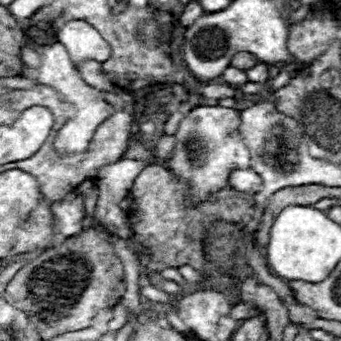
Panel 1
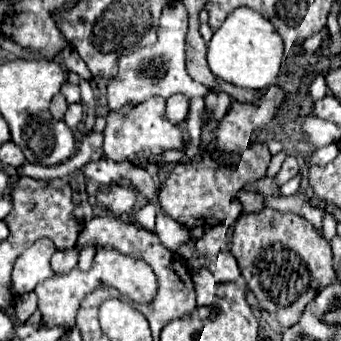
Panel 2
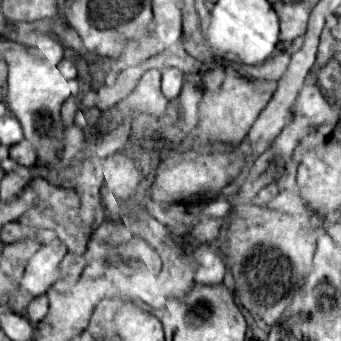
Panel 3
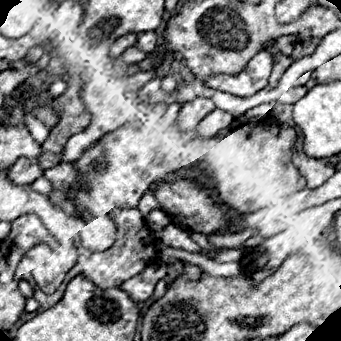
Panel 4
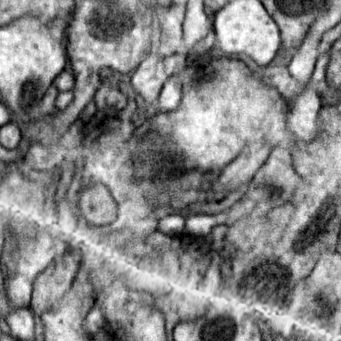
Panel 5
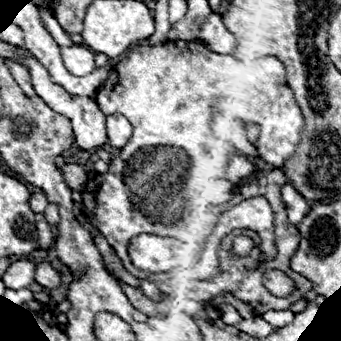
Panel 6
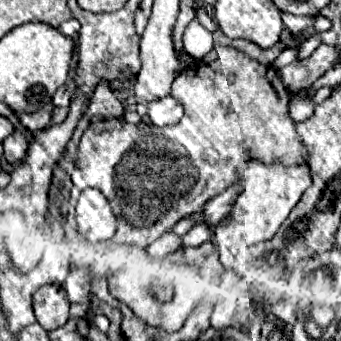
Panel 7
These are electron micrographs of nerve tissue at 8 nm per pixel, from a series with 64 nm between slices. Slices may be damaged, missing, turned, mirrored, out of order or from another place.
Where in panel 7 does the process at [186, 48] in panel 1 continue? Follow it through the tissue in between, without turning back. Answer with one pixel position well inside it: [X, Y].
[33, 61]

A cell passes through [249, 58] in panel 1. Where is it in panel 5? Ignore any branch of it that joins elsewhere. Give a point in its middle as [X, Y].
[48, 104]

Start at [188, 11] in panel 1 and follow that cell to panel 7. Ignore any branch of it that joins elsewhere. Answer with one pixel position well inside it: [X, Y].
[16, 146]

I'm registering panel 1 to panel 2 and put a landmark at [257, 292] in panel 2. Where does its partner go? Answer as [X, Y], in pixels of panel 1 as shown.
[41, 257]

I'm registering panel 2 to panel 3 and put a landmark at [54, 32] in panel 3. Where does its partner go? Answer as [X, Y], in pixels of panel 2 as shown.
[58, 56]

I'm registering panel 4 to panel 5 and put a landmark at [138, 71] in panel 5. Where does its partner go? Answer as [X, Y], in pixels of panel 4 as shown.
[204, 85]

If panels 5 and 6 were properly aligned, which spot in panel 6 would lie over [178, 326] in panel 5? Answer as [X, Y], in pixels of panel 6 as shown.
[291, 259]

